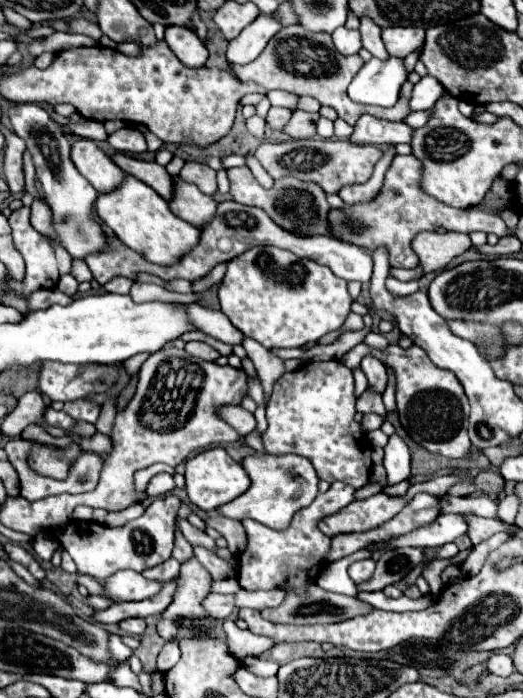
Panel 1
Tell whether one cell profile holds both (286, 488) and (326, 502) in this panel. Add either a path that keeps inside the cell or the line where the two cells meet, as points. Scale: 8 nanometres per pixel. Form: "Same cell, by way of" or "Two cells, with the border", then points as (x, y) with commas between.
Two cells, with the border (242, 522), (243, 519), (254, 519), (271, 529), (282, 531), (289, 527), (295, 513), (302, 508), (308, 507), (320, 493)

